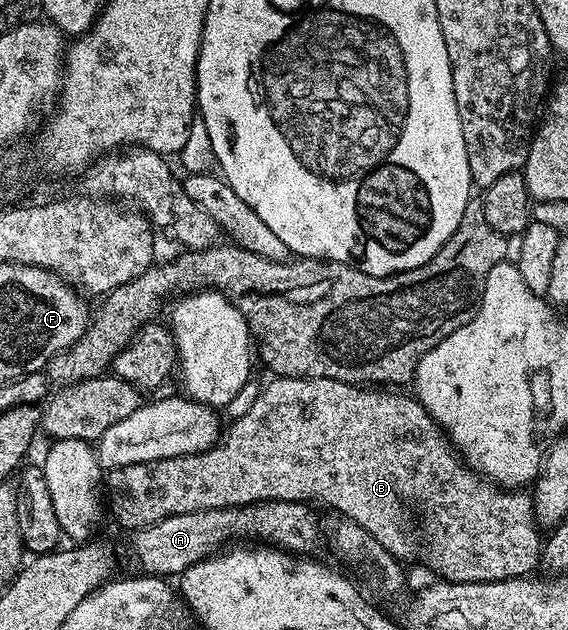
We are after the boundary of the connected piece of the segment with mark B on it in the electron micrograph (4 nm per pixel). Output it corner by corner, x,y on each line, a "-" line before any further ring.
275,376
271,378
271,381
266,385
265,383
260,387
257,394
256,401
253,402
253,406
249,407
249,412
245,413
243,417
237,417
237,419
230,421
229,427
226,429
225,435
220,439
218,444
215,444
209,450
204,452
198,452
197,454
185,454
184,456
178,456
177,458
165,458
164,460
158,460
157,462
145,462
144,464
134,464
133,466
125,466
124,468
112,468
106,473
105,484
109,489
109,512
115,515
115,520
123,528
131,528
130,530
138,530
140,528
148,528
151,524
161,522
165,518
173,518
177,514
193,514
197,510
213,510
214,508
241,508
244,504
261,504
265,500
297,500
300,502
316,502
320,500
323,504
328,504
331,508
336,508
339,511
340,517
352,520
360,524
364,530
368,532
371,539
376,544
380,544
389,555
394,556
396,560
400,562
408,562
407,560
420,560
423,564
428,564
433,571
436,572
436,577
442,578
444,581
452,584
484,584
485,582
497,582
498,580
518,580
526,577
536,567
537,569
541,564
541,557
543,555
544,537
539,537
541,533
540,525
535,518
535,501
530,495
526,496
526,491
523,490
508,490
506,488
499,487
498,484
492,484
490,480
479,475
474,468
467,467
462,456
459,455
454,444
445,435
439,423
432,418
427,412
427,407
422,404
419,399
414,395
408,394
408,396
402,396
402,391
399,390
376,390
371,386
360,386
358,384
346,384
345,382
337,382
333,378
289,378
288,376

